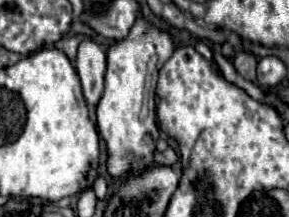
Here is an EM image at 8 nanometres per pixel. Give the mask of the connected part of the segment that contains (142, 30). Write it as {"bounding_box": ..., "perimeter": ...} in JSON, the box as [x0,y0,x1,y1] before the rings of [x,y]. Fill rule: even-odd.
{"bounding_box":[97,16,175,178],"perimeter":[[[139,16],[127,38],[107,48],[107,72],[103,96],[97,102],[97,126],[107,142],[107,170],[113,178],[135,170],[135,166],[153,164],[153,150],[159,138],[155,116],[155,84],[163,62],[175,52],[175,38]]]}

